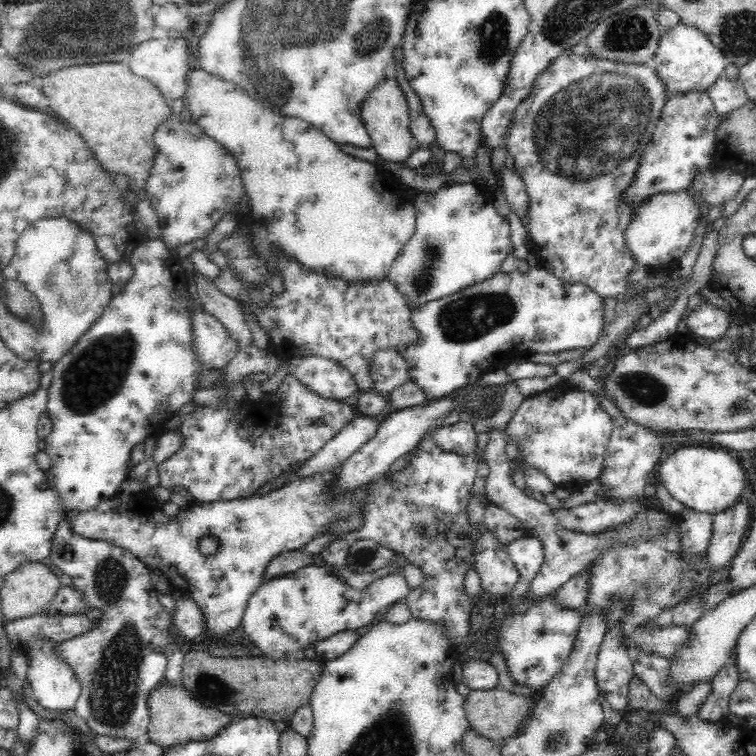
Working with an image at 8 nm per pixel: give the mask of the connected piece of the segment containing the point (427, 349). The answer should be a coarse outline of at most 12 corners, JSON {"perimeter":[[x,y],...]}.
{"perimeter":[[540,265],[414,309],[434,400],[526,354],[590,350],[603,300]]}

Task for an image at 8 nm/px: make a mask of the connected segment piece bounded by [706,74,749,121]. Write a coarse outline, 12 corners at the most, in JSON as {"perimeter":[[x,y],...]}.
{"perimeter":[[722,74],[706,93],[719,121],[749,100]]}

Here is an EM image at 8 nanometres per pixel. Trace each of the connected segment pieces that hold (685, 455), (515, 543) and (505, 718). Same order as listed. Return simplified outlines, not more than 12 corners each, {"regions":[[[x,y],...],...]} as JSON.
{"regions":[[[700,446],[662,462],[662,485],[700,513],[744,495],[744,472],[726,450]],[[538,537],[506,547],[519,576],[510,594],[522,597],[544,563]],[[503,688],[472,690],[470,728],[506,740],[522,728],[530,699]]]}

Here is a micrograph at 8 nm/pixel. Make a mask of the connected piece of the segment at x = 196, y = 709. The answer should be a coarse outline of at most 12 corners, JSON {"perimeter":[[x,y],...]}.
{"perimeter":[[164,679],[148,693],[146,739],[213,739],[233,721]]}

